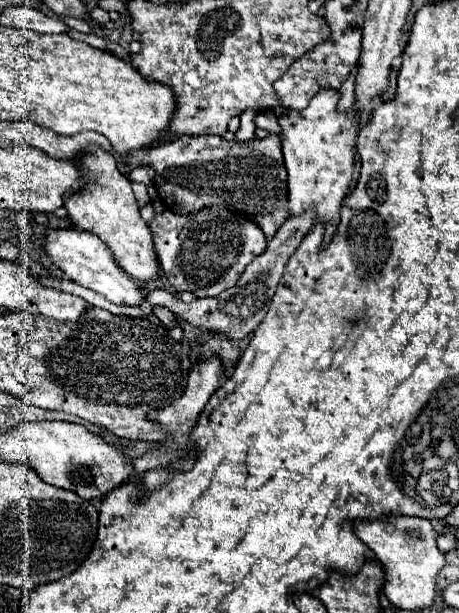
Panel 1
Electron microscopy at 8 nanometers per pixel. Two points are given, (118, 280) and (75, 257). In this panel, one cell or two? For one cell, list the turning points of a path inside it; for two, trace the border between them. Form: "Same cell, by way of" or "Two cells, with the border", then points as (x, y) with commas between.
Same cell, by way of (105, 263), (78, 259)

